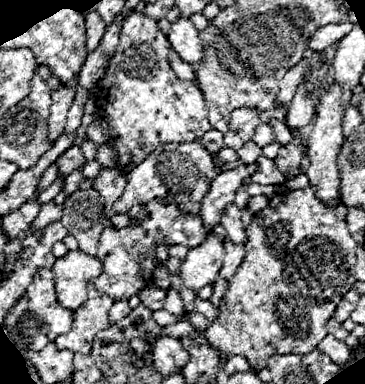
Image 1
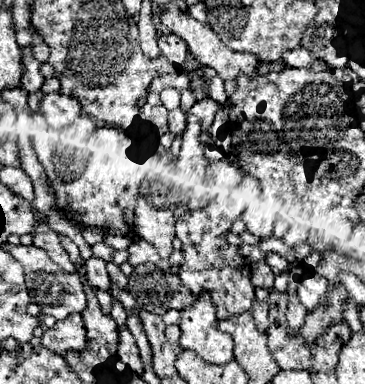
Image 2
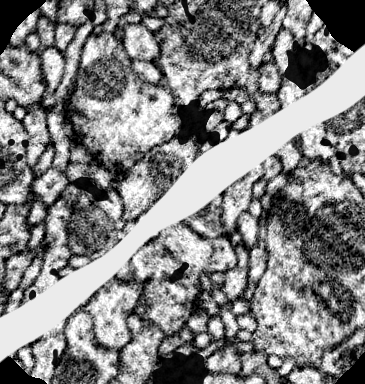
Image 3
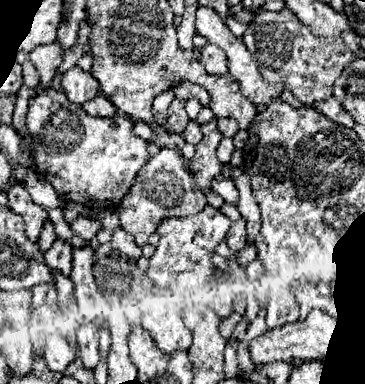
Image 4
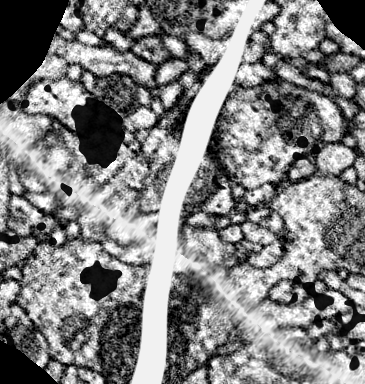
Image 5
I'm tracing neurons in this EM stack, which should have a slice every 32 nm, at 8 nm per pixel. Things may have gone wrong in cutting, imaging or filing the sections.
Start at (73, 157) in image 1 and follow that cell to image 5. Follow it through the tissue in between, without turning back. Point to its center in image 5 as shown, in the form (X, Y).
(149, 48)

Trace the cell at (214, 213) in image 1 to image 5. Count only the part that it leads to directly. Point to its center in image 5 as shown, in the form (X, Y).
(205, 239)

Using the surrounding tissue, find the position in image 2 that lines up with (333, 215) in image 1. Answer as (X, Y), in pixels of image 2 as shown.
(278, 75)

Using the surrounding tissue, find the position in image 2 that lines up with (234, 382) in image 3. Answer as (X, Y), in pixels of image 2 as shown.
(331, 298)

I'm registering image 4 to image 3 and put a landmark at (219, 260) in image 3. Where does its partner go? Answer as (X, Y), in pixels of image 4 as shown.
(212, 230)

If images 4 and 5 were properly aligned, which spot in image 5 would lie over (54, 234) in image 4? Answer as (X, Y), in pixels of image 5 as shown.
(182, 59)

